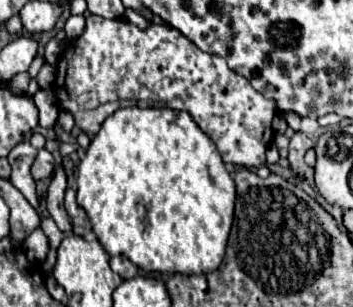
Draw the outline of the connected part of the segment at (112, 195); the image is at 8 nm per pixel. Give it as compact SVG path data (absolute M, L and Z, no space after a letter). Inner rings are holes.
M127 107L115 111L111 117L105 119L101 125L99 133L93 137L87 155L81 159L77 167L77 203L79 207L85 209L91 227L103 245L103 249L115 257L115 255L125 255L143 271L151 273L181 273L181 275L201 275L201 273L211 273L215 271L225 255L225 245L227 237L231 231L233 223L233 209L235 209L235 183L233 177L227 173L221 155L215 147L215 143L197 127L197 123L185 113L185 111L173 111L169 107L159 107L159 109L141 109L141 107Z

